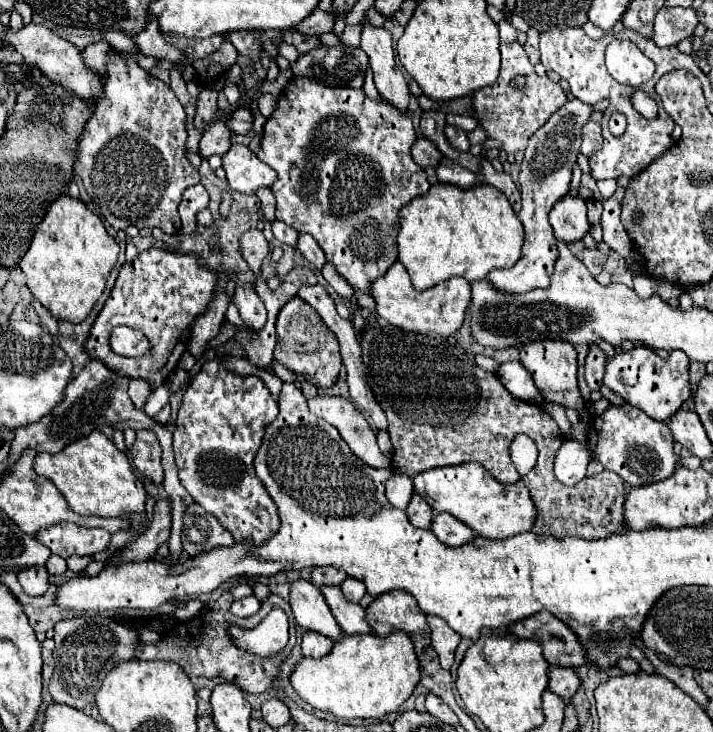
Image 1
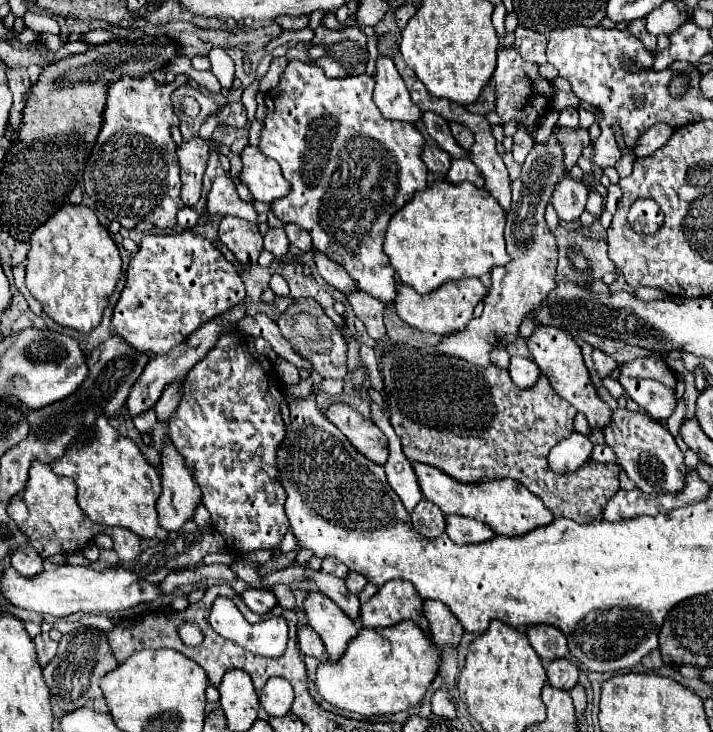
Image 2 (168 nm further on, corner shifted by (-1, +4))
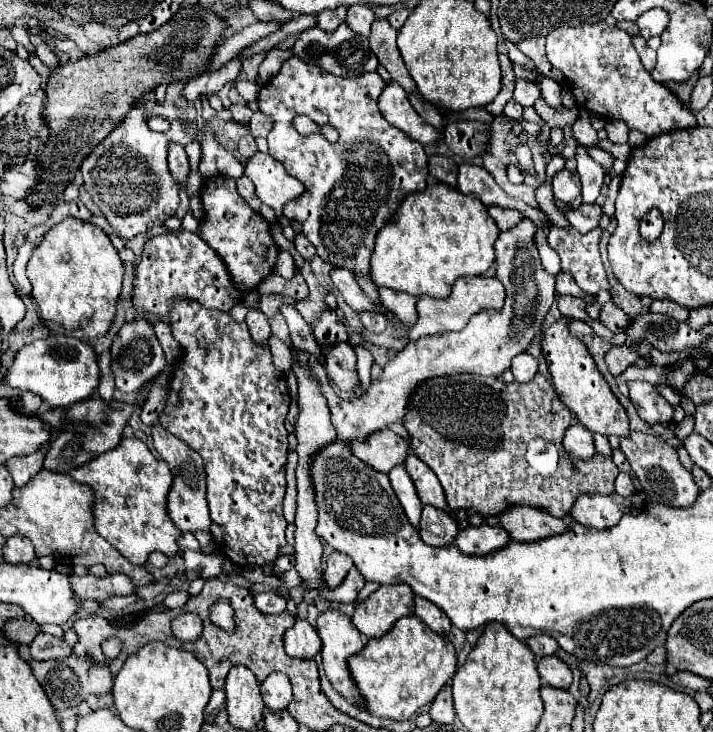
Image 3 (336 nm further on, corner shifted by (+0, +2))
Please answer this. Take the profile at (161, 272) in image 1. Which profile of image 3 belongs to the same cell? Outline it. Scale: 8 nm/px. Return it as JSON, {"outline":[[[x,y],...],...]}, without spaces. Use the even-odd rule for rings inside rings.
{"outline":[[[183,229],[147,241],[141,263],[137,265],[133,303],[137,311],[167,317],[171,295],[191,295],[191,299],[199,299],[203,307],[219,307],[221,311],[231,311],[235,305],[235,287],[231,287],[231,279],[227,279],[219,255],[215,255],[195,233]]]}

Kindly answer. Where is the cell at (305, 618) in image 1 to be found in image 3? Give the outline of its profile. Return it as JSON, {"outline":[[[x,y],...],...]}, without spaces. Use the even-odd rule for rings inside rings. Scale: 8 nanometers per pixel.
{"outline":[[[327,609],[319,619],[317,619],[317,631],[319,631],[319,637],[323,641],[323,649],[321,649],[321,655],[323,655],[323,669],[325,669],[325,675],[327,679],[331,681],[331,685],[335,687],[335,691],[351,705],[359,707],[359,709],[365,709],[365,699],[363,695],[357,691],[357,685],[353,683],[353,677],[351,677],[351,671],[349,671],[349,665],[347,665],[347,659],[355,653],[359,653],[363,647],[365,647],[365,637],[355,629],[355,625],[351,623],[351,619],[347,615],[343,615],[341,611],[337,609]]]}

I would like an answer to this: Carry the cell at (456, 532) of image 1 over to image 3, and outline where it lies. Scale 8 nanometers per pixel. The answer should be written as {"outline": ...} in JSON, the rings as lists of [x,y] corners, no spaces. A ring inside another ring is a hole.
{"outline":[[[469,525],[465,527],[463,531],[459,531],[457,539],[455,539],[455,545],[465,553],[465,555],[473,555],[473,557],[483,557],[483,555],[489,555],[493,551],[499,551],[503,549],[507,543],[511,541],[509,533],[497,525],[497,527],[491,527],[491,525]]]}

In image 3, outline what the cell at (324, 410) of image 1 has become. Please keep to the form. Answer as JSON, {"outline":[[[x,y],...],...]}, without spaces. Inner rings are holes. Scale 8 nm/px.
{"outline":[[[383,429],[365,443],[353,443],[353,455],[359,457],[363,463],[373,467],[379,473],[389,473],[393,467],[405,463],[409,453],[409,443],[395,435],[389,429]]]}

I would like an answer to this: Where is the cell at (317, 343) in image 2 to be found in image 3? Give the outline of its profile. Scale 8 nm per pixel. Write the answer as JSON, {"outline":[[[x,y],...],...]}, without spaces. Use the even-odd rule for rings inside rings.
{"outline":[[[337,343],[335,347],[327,347],[325,369],[339,389],[353,391],[359,387],[359,375],[357,375],[357,367],[355,367],[355,351],[349,343]]]}

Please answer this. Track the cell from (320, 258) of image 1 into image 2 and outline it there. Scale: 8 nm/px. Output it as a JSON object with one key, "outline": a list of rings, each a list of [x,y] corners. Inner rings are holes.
{"outline":[[[314,251],[314,261],[316,261],[316,267],[318,267],[320,277],[328,285],[336,287],[342,293],[348,293],[348,291],[354,291],[356,289],[354,287],[354,281],[348,277],[348,273],[336,261],[332,261],[328,255],[324,255],[320,251]]]}

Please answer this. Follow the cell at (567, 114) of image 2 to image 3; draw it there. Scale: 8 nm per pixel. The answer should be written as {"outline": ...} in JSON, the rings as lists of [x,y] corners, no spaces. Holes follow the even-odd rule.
{"outline":[[[543,77],[541,81],[541,97],[555,109],[561,107],[561,87],[557,81],[549,79],[549,77]]]}

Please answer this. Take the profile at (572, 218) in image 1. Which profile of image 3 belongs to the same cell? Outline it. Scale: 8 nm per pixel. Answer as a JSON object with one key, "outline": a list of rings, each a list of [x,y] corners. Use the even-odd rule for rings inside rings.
{"outline":[[[561,169],[559,173],[553,175],[553,193],[555,193],[555,199],[563,205],[567,205],[569,201],[573,201],[575,197],[581,195],[581,179],[577,173],[573,171],[567,171],[567,169]]]}

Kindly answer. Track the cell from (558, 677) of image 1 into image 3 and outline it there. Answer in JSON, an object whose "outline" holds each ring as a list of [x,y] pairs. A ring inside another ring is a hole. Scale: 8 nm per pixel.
{"outline":[[[549,655],[537,661],[537,671],[541,675],[541,681],[545,685],[551,687],[559,687],[559,689],[569,689],[573,675],[571,669],[557,657],[557,655]]]}

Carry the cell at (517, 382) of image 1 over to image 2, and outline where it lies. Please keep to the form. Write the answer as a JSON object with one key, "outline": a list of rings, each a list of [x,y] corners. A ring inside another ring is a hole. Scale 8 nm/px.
{"outline":[[[510,357],[510,369],[508,369],[512,381],[516,387],[520,389],[530,389],[538,383],[538,377],[540,377],[540,369],[530,361],[530,359],[524,359],[524,357]]]}

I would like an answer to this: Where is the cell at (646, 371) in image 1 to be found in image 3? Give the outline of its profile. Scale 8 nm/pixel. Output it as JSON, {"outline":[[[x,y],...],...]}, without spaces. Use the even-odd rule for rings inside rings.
{"outline":[[[629,381],[629,399],[637,411],[637,415],[647,423],[669,423],[673,421],[673,407],[659,395],[655,385]]]}

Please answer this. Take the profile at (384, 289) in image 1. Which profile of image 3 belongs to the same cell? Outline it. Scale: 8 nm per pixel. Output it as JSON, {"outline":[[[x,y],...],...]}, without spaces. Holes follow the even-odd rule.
{"outline":[[[461,277],[453,283],[453,291],[447,299],[419,297],[419,319],[409,331],[409,341],[417,341],[423,335],[437,335],[447,331],[461,331],[473,315],[485,309],[501,309],[505,299],[505,289],[497,277]]]}

